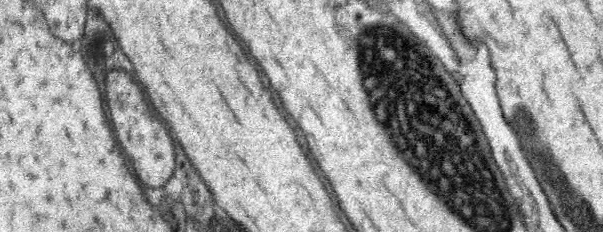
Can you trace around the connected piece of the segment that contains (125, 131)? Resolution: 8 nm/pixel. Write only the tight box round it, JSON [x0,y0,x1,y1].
[107,72,175,188]

